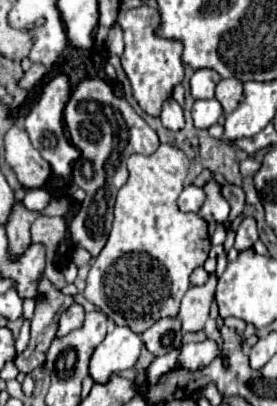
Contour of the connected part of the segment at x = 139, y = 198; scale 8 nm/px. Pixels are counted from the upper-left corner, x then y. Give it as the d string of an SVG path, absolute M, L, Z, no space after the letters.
M159 145L151 155L131 155L127 159L129 179L117 193L115 221L109 233L107 245L91 265L85 299L89 299L101 313L105 313L115 325L129 327L133 333L145 333L155 321L165 317L177 317L179 303L185 291L191 287L191 273L205 263L211 251L207 221L197 213L183 213L177 209L177 197L181 195L183 181L189 169L189 159L183 151L169 145Z

